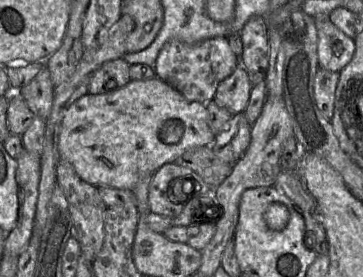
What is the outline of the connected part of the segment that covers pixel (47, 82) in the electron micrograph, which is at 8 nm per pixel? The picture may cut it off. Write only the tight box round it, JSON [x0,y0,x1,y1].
[18,66,54,120]

